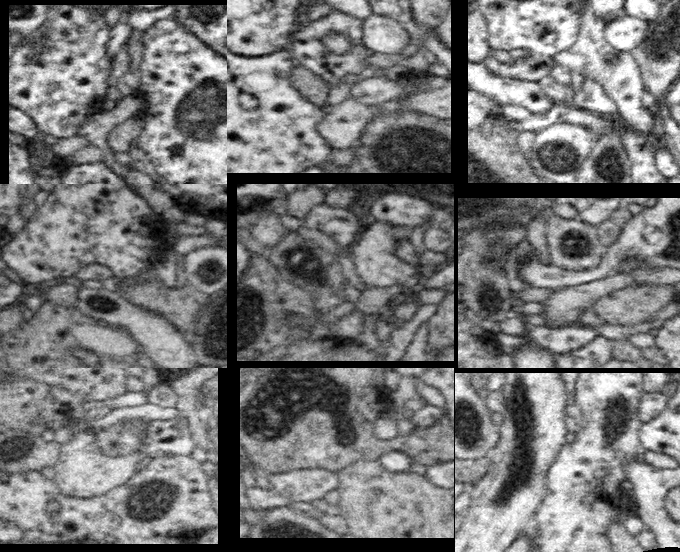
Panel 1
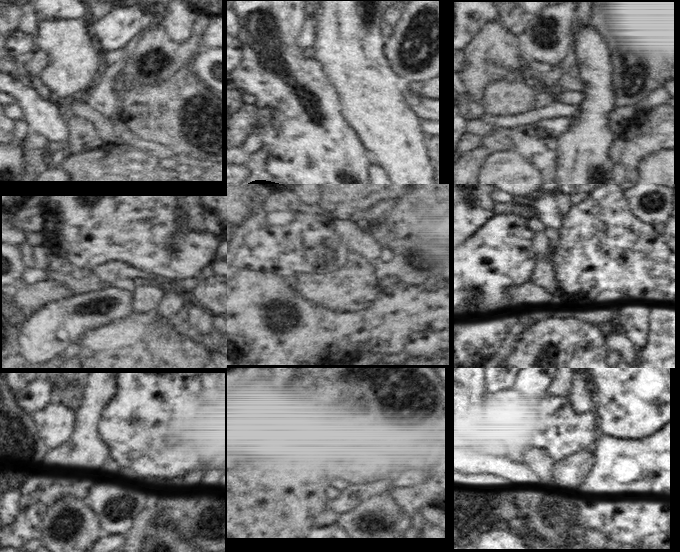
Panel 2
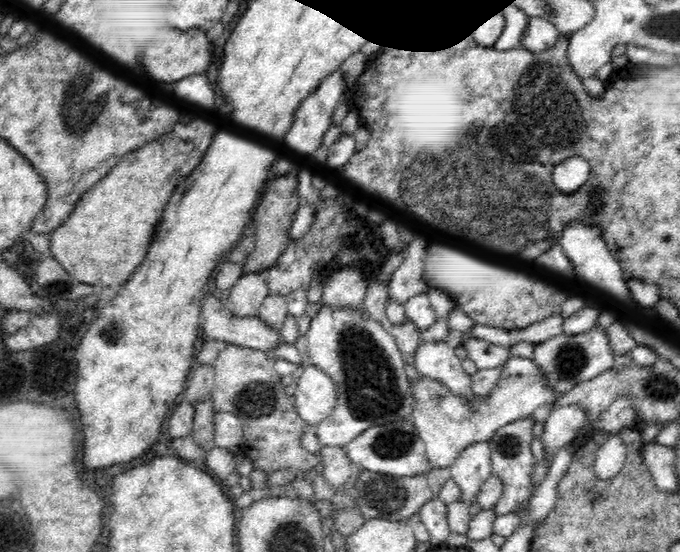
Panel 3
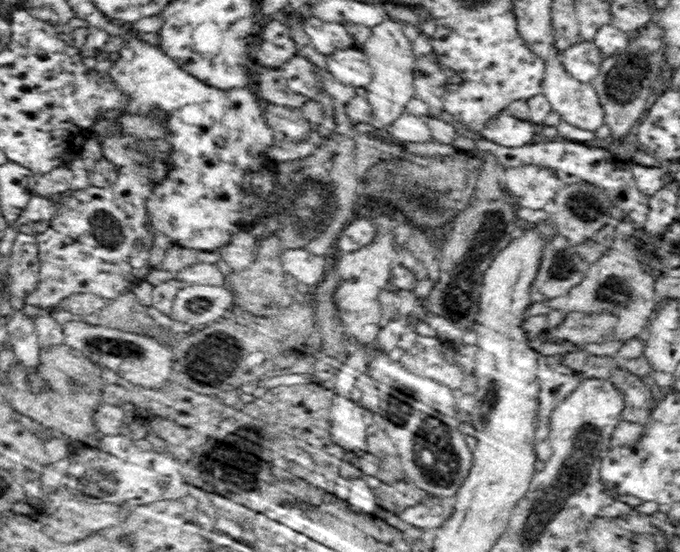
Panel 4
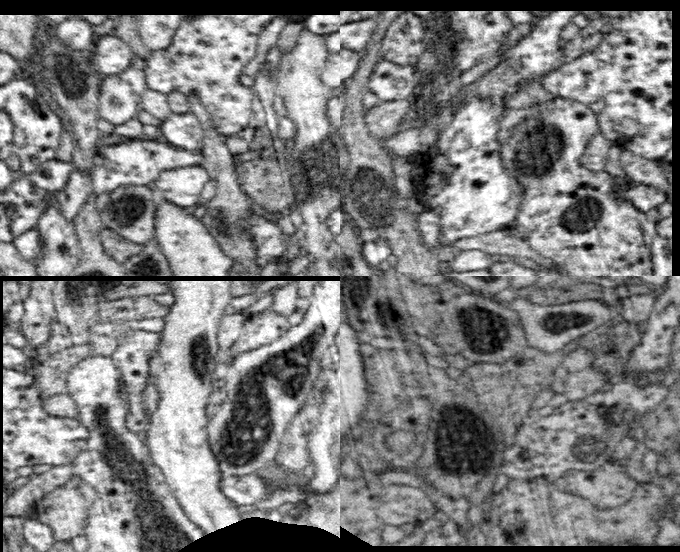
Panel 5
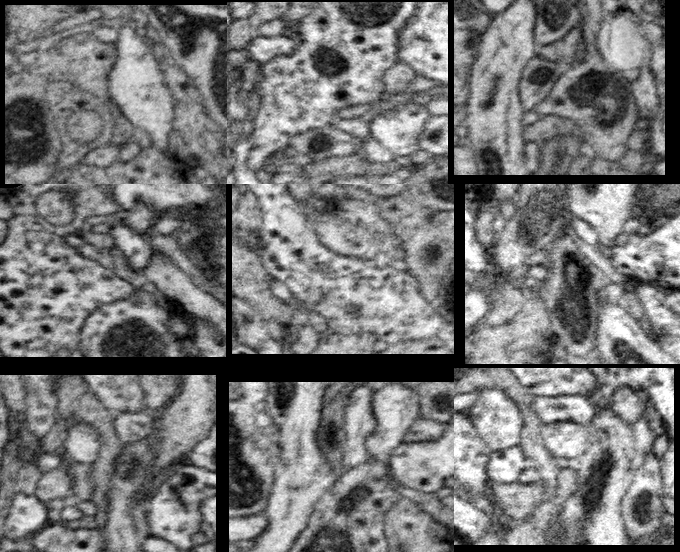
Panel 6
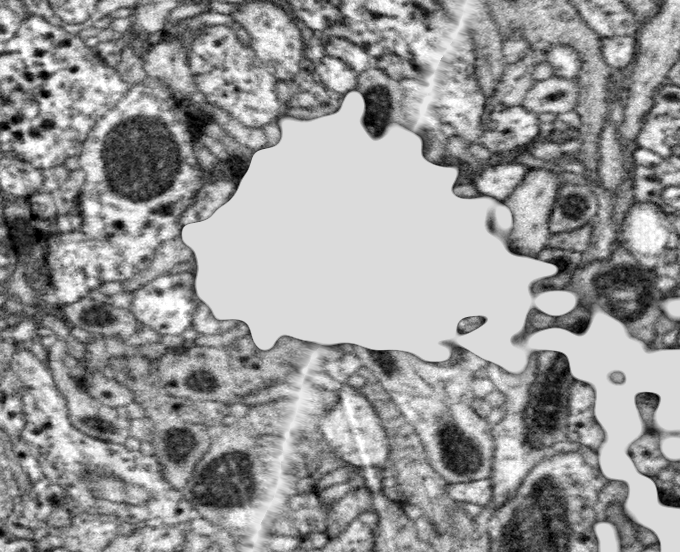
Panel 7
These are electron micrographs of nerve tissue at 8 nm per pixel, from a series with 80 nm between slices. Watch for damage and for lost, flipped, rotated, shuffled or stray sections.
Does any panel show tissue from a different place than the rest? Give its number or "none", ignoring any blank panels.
3

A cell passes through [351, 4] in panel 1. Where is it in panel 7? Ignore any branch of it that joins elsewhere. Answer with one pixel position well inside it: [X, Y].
[357, 58]

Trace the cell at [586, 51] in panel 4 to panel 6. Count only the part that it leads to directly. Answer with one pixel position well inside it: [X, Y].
[83, 445]

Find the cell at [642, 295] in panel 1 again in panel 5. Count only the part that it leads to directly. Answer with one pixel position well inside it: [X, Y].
[131, 308]

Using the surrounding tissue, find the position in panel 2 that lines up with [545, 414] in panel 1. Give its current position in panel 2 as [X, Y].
[337, 31]

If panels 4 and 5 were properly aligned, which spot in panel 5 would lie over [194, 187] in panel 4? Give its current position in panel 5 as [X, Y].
[480, 174]

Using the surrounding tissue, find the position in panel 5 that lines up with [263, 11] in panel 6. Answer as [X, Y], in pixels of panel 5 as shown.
[639, 164]

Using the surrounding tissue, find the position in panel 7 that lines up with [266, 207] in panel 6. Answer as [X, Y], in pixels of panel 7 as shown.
[26, 385]

